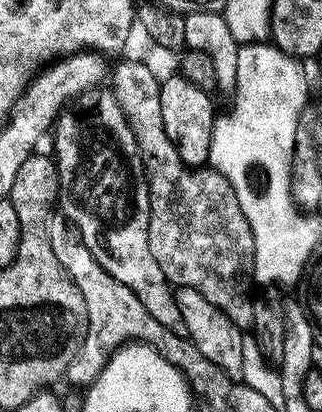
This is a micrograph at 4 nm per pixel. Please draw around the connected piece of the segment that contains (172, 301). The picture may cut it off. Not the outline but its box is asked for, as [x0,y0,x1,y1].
[53,91,185,333]

